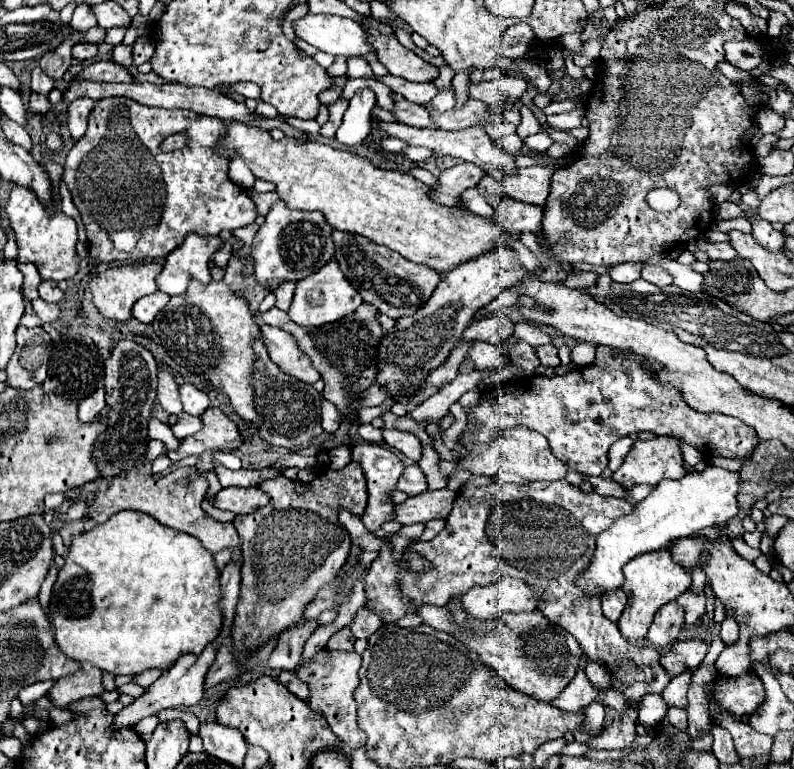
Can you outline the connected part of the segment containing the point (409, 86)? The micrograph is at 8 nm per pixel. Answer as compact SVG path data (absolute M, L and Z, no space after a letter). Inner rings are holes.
M388 74L388 76L374 76L376 80L380 80L380 82L384 82L388 88L392 88L396 94L400 94L400 96L404 96L406 100L410 100L410 102L416 102L416 104L426 104L426 102L430 102L434 96L436 96L436 86L432 84L432 82L428 82L428 84L418 84L418 82L408 82L408 80L404 80L404 78L396 78L396 76L392 76L392 74Z

